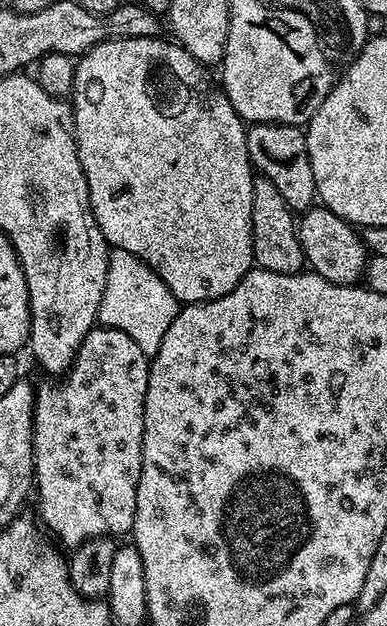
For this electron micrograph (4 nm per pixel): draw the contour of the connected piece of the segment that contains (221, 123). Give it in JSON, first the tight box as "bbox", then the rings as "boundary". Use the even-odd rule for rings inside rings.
{"bbox":[72,38,256,304],"boundary":[[[108,38],[105,42],[96,44],[85,54],[81,55],[76,62],[76,80],[74,81],[74,92],[72,95],[72,105],[74,108],[74,135],[78,141],[78,155],[80,156],[80,164],[84,168],[84,176],[88,180],[88,196],[90,203],[94,209],[96,216],[96,224],[104,232],[106,241],[111,247],[124,252],[132,252],[132,256],[136,256],[144,264],[148,264],[148,268],[152,268],[160,276],[160,280],[164,280],[164,284],[168,284],[168,288],[178,298],[179,303],[189,304],[192,302],[211,302],[220,296],[224,296],[228,292],[232,292],[232,288],[236,288],[240,284],[240,280],[244,280],[244,276],[255,265],[254,253],[252,252],[252,188],[256,171],[250,164],[248,156],[248,144],[246,143],[247,123],[236,112],[236,108],[232,108],[232,104],[228,100],[226,91],[222,89],[217,81],[210,79],[210,74],[203,63],[198,62],[191,56],[183,46],[179,46],[173,40],[161,38]]]}

